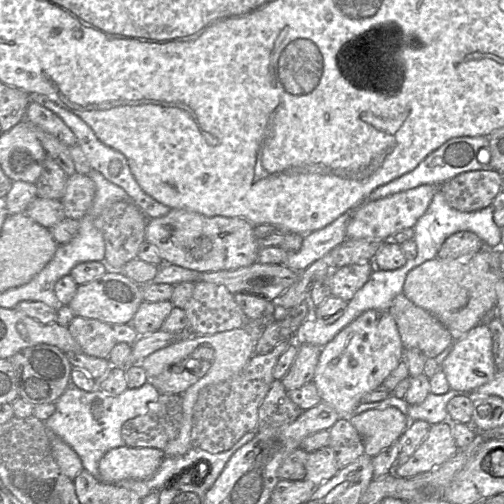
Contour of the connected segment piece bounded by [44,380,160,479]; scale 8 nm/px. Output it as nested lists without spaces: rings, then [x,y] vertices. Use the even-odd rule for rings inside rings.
[[[70,380],[64,393],[55,402],[54,414],[44,423],[49,432],[60,437],[77,453],[83,468],[98,479],[98,465],[101,458],[109,450],[125,446],[121,436],[123,424],[132,418],[146,414],[159,397],[159,391],[149,382],[140,388],[128,388],[119,395],[110,395],[101,389],[86,392]],[[96,400],[100,400],[104,407],[99,419],[95,419],[92,414],[92,404]]]

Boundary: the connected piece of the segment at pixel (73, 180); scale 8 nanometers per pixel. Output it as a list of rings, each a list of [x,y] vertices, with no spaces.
[[[76,172],[69,176],[60,199],[65,216],[73,220],[83,218],[92,205],[95,193],[95,183],[87,175]]]

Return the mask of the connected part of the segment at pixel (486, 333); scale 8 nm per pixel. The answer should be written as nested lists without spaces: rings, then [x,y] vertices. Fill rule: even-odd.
[[[479,323],[461,339],[454,342],[454,348],[440,365],[452,390],[471,392],[493,379],[496,373],[492,352],[492,335],[487,323]]]

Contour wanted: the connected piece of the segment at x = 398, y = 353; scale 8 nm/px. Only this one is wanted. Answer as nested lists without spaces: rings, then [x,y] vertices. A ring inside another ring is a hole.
[[[367,310],[322,348],[313,382],[322,401],[333,407],[341,419],[350,421],[362,397],[382,385],[403,360],[403,352],[396,322],[389,311]]]

